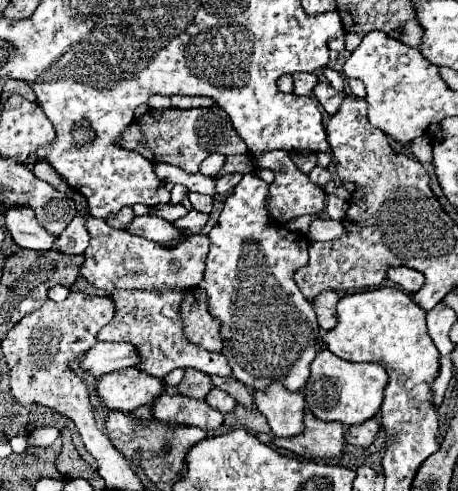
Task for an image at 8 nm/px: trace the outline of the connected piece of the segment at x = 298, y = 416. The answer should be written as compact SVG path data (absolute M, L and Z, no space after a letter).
M273 383L261 391L253 391L255 409L267 417L275 437L293 437L303 431L305 397L287 391L281 383Z

